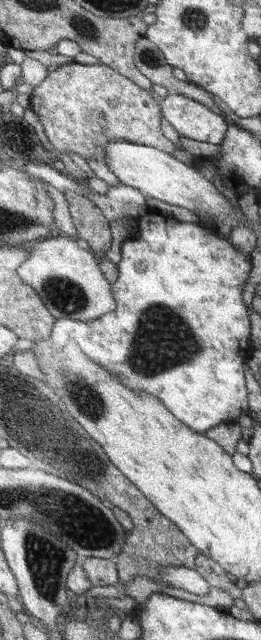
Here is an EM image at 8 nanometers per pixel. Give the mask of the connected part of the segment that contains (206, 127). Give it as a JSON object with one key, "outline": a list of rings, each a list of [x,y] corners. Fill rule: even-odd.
{"outline":[[[169,93],[161,102],[164,118],[179,136],[221,145],[230,130],[228,119],[202,102],[179,93]]]}

